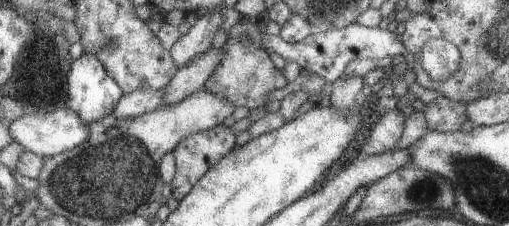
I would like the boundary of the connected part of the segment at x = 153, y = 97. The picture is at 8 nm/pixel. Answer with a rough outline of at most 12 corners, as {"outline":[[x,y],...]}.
{"outline":[[141,88],[124,94],[111,111],[119,119],[156,110],[163,88]]}

